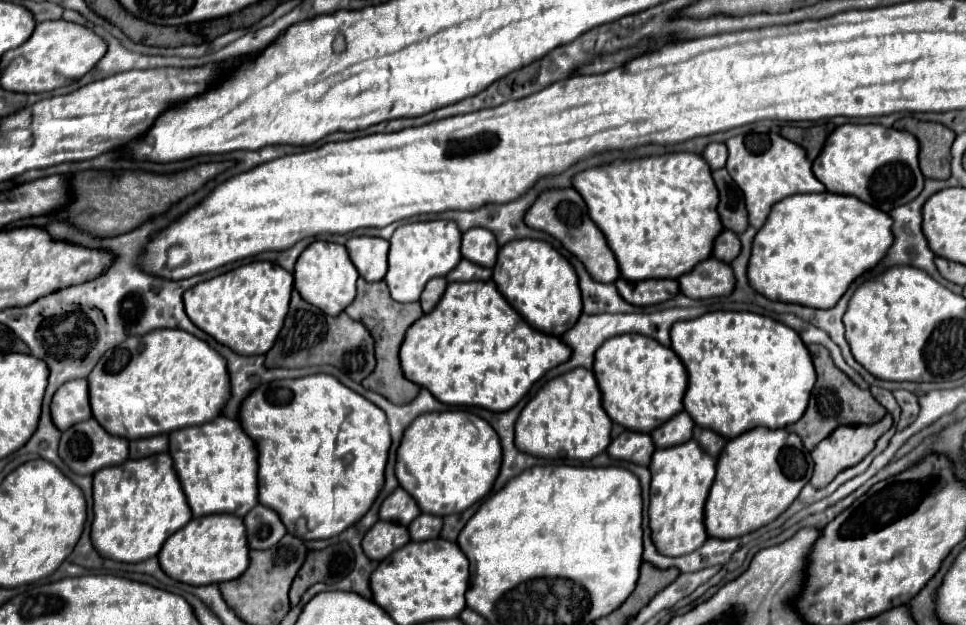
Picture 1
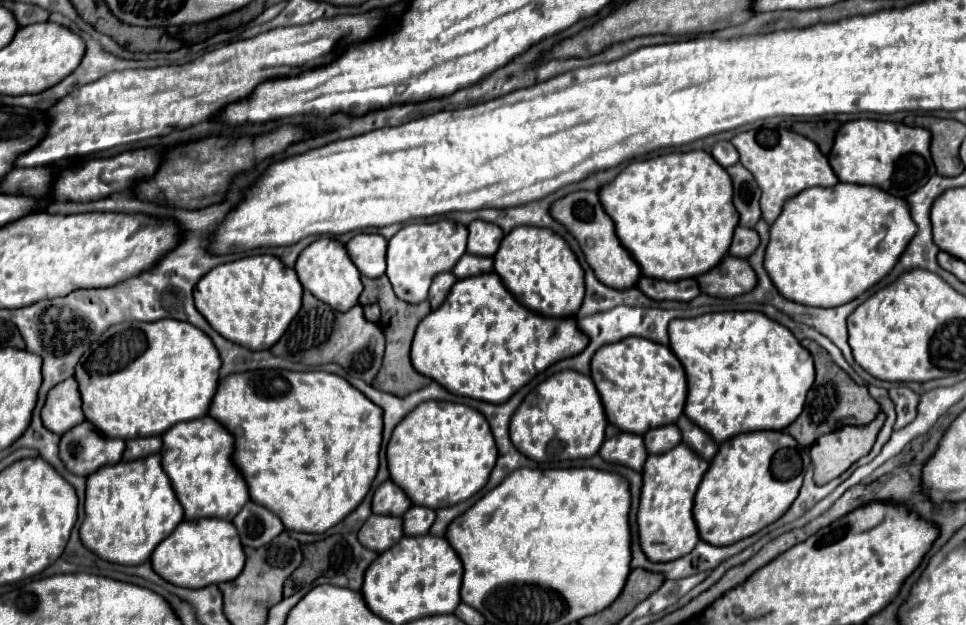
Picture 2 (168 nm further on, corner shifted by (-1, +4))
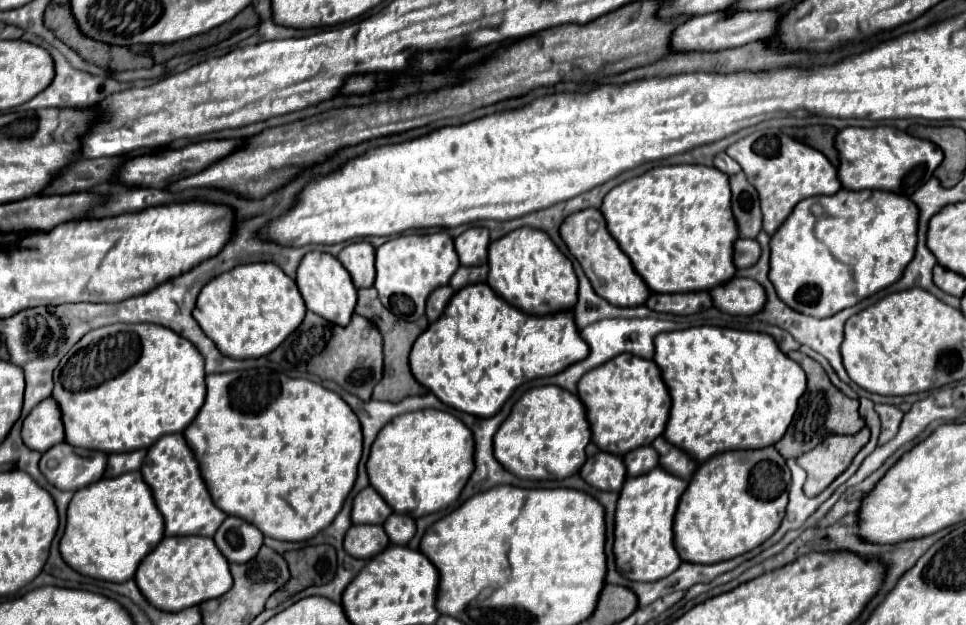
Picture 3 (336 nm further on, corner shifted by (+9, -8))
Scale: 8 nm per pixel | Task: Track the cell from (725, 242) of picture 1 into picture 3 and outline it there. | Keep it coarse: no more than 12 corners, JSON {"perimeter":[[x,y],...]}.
{"perimeter":[[737,240],[733,262],[749,268],[759,260],[757,240]]}

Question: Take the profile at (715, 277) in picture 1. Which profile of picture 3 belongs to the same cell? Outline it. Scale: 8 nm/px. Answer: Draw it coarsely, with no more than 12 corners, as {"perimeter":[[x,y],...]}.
{"perimeter":[[735,276],[709,290],[727,314],[755,314],[765,290]]}

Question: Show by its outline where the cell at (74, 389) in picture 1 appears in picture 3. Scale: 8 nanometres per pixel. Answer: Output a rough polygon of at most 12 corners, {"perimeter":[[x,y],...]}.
{"perimeter":[[45,398],[23,420],[23,442],[49,450],[65,440],[61,408]]}

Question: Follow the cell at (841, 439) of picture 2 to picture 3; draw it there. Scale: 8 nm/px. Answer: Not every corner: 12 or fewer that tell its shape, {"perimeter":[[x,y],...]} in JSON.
{"perimeter":[[829,436],[797,458],[807,472],[805,494],[821,494],[869,442]]}

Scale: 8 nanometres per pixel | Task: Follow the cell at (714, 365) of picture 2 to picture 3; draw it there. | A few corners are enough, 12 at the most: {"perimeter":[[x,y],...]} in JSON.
{"perimeter":[[661,332],[665,438],[773,446],[807,388],[769,334]]}

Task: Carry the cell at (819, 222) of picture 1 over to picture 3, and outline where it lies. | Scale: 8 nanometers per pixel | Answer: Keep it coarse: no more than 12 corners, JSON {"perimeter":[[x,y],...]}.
{"perimeter":[[879,190],[801,200],[769,280],[829,318],[901,278],[917,206]]}

